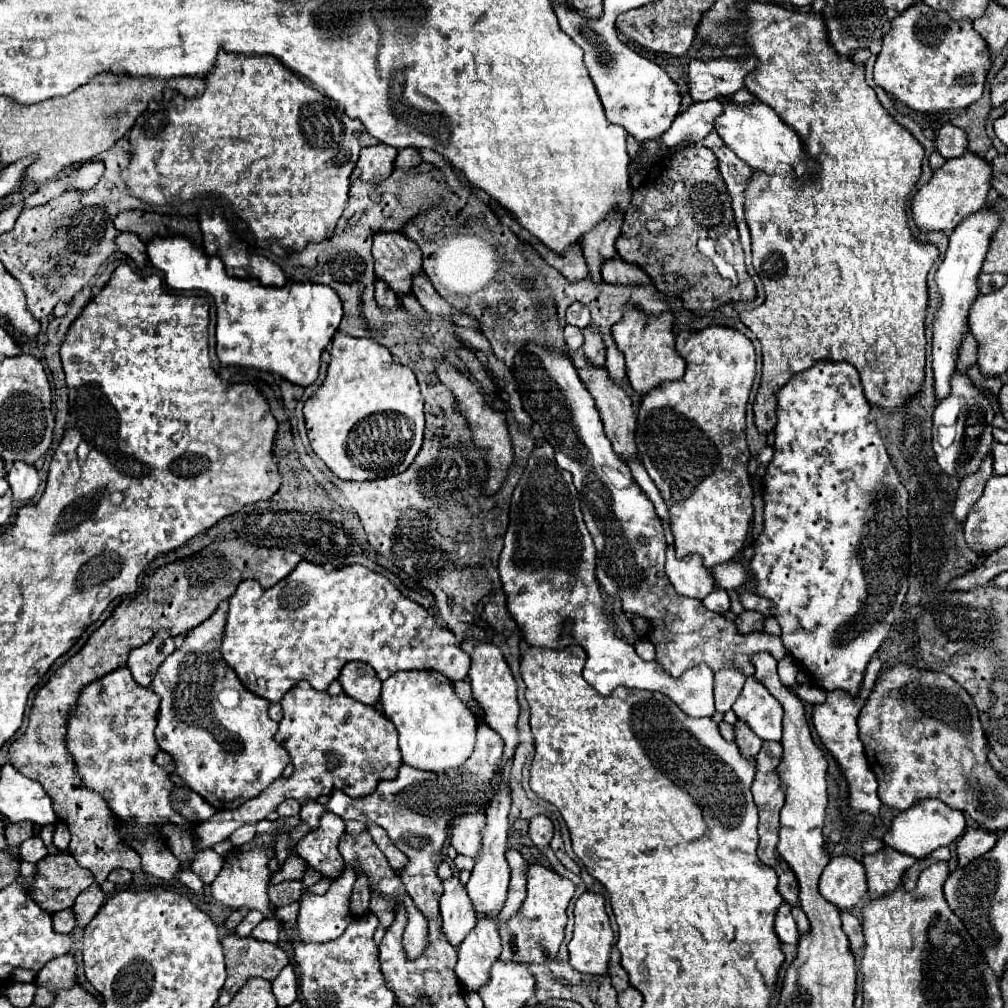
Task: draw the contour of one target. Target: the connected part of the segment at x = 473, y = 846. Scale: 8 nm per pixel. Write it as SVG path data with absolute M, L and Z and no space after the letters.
M478 809L476 813L464 813L458 815L456 819L452 819L450 823L452 827L452 847L468 857L478 855L478 847L480 847L480 831L484 827L484 809Z

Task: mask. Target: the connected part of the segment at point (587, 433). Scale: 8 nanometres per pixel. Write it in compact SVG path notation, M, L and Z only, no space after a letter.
M526 341L520 349L520 359L518 353L514 357L514 375L524 411L542 427L542 433L556 435L556 463L574 475L584 523L624 523L624 551L622 535L618 535L618 549L610 547L612 551L600 551L596 577L608 595L620 597L628 617L636 613L652 623L648 639L656 647L656 661L672 677L680 677L698 663L706 663L712 671L718 671L728 659L736 661L746 675L752 675L754 665L750 659L758 651L770 651L778 661L786 657L780 635L766 631L740 635L736 625L724 615L708 611L700 599L682 597L674 591L664 573L666 539L662 523L652 501L632 479L628 465L610 447L612 443L604 433L594 399L580 381L572 361L556 349Z

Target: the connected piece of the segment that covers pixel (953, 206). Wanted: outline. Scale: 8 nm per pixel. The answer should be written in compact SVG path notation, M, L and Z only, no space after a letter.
M966 151L962 157L946 161L942 169L934 171L932 179L918 189L912 199L912 217L922 233L944 231L950 235L954 227L976 209L986 205L986 197L990 191L990 163L980 159L978 155Z

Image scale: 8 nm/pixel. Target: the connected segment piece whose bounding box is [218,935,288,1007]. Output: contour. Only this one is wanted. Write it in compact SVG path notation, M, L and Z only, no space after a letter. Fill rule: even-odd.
M226 935L222 939L222 947L224 947L224 959L226 959L226 983L222 987L222 993L220 993L220 1007L228 1005L232 1001L232 997L236 995L236 991L246 983L246 979L250 977L262 977L262 979L268 979L268 981L274 981L274 975L278 975L278 971L282 971L282 967L288 965L288 957L286 953L274 945L274 943L262 943L262 941L256 941L252 937L236 937L236 935Z

